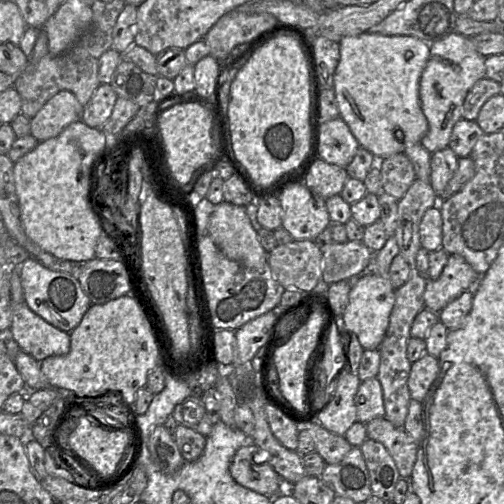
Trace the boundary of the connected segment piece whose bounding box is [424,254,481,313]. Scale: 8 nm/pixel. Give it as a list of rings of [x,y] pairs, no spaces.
[[[449,255],[438,279],[427,279],[424,291],[425,308],[439,313],[463,292],[473,291],[479,276],[459,255]]]

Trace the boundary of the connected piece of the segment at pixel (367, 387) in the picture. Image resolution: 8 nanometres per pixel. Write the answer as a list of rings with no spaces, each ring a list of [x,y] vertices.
[[[377,378],[361,381],[355,395],[357,420],[361,423],[385,417],[382,386]]]

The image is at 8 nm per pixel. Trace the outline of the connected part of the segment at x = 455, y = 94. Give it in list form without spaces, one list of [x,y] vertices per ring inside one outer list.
[[[453,31],[430,44],[430,57],[420,78],[419,98],[428,121],[428,132],[421,144],[431,155],[448,147],[452,129],[462,119],[463,102],[467,93],[485,74],[485,57],[476,51],[472,36]]]

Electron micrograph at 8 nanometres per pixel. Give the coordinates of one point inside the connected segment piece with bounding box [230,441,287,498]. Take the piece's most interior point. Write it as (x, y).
(249, 468)

